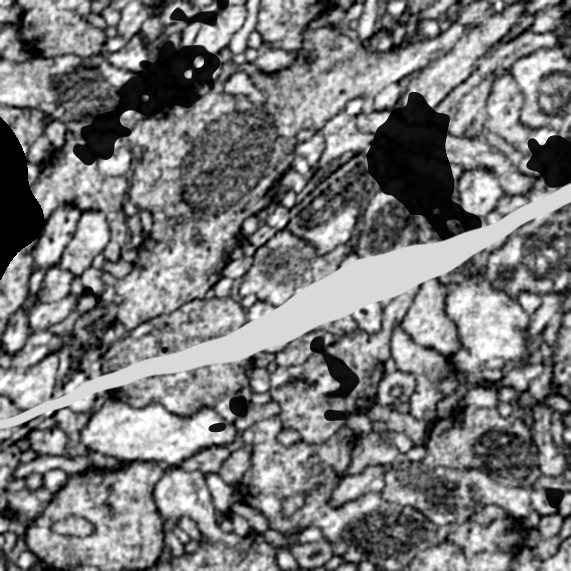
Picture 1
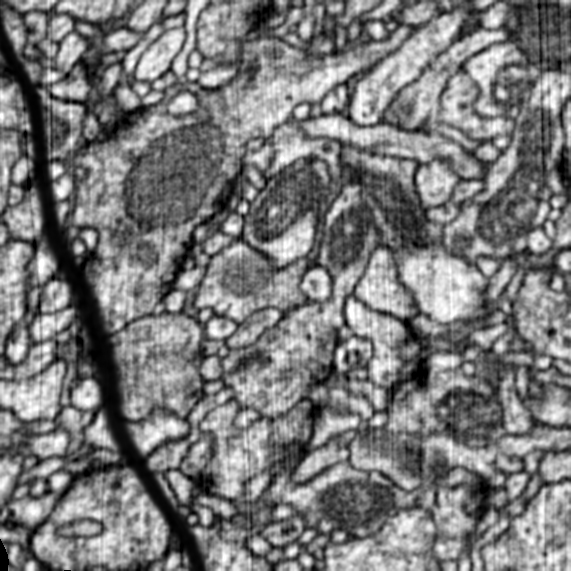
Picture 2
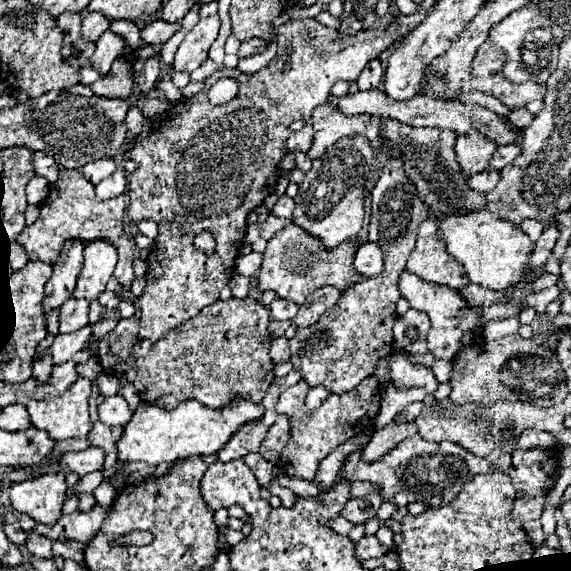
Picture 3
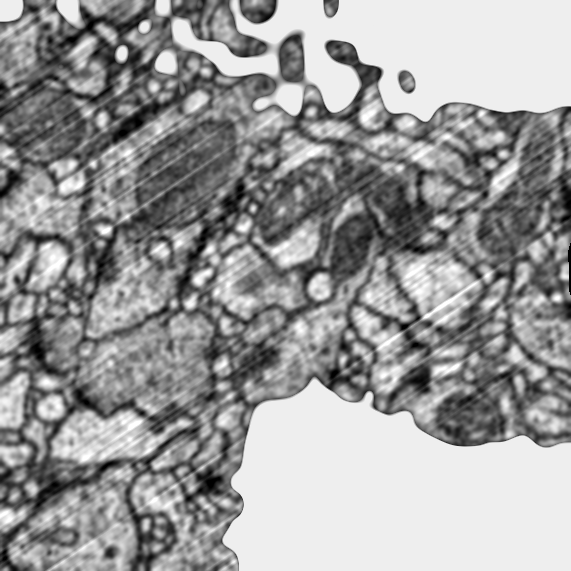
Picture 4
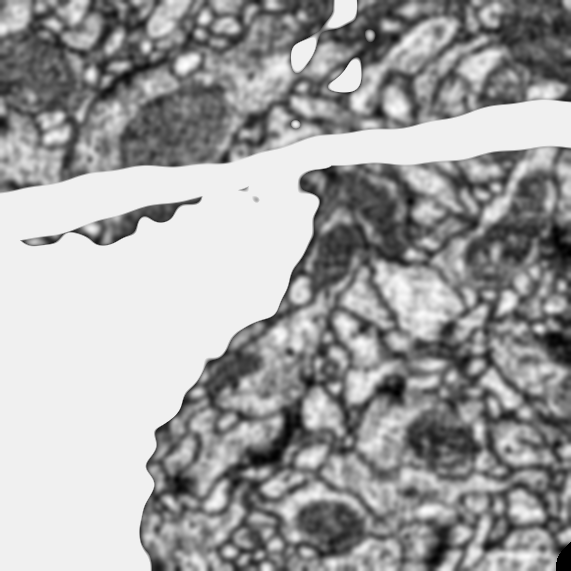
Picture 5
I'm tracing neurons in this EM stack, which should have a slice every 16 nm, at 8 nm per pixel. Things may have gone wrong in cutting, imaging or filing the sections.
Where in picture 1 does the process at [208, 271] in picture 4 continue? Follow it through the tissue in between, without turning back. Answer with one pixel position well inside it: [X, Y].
[237, 269]

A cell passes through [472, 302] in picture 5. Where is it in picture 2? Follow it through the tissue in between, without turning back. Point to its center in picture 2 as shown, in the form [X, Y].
[488, 266]

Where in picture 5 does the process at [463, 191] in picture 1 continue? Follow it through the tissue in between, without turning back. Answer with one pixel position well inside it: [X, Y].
[424, 212]

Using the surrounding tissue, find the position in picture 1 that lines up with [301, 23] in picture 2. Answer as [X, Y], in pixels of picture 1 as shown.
[362, 19]

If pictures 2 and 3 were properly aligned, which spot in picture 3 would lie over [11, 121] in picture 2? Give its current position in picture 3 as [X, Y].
[22, 140]

